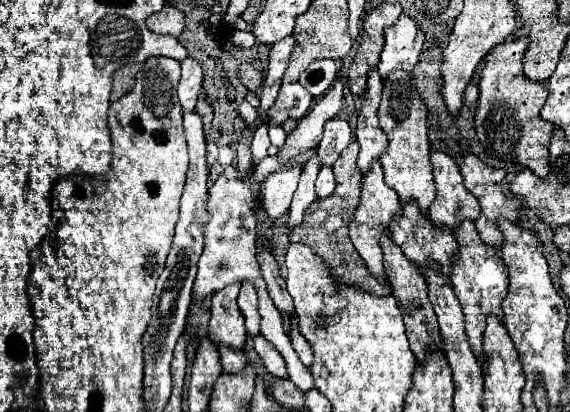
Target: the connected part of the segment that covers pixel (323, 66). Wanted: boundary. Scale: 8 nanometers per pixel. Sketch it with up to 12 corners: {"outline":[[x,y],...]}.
{"outline":[[313,61],[299,83],[315,97],[337,79],[337,63]]}

